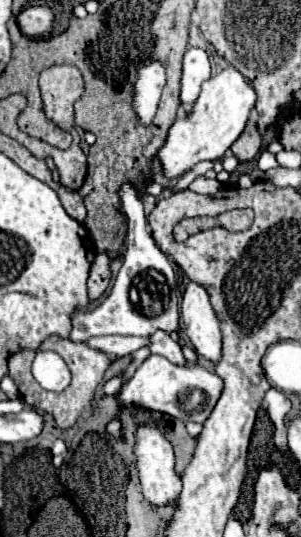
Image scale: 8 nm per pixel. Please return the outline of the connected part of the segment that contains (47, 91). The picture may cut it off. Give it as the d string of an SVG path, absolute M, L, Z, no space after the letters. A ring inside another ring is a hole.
M52 66L40 74L44 114L66 132L74 132L74 102L84 94L84 82L74 66Z

